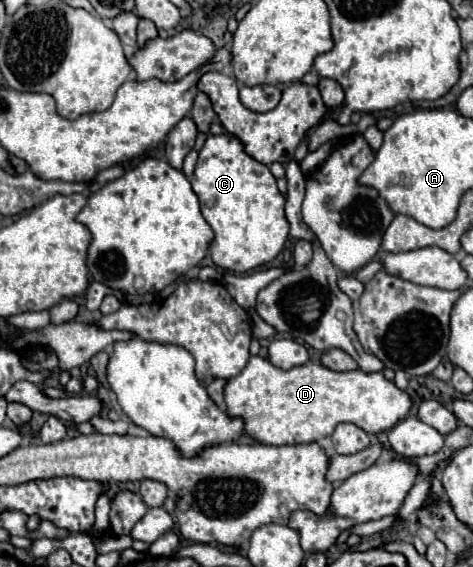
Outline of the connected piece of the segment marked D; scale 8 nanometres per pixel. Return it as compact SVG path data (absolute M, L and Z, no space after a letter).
M252 355L240 375L226 379L224 403L226 403L226 413L230 417L240 417L244 421L244 433L264 445L312 443L332 435L336 425L344 421L358 425L370 435L380 433L384 429L394 427L400 419L404 419L412 405L410 397L404 391L400 391L392 381L388 381L382 373L364 373L360 369L338 373L320 363L304 363L300 367L282 371L260 355Z

